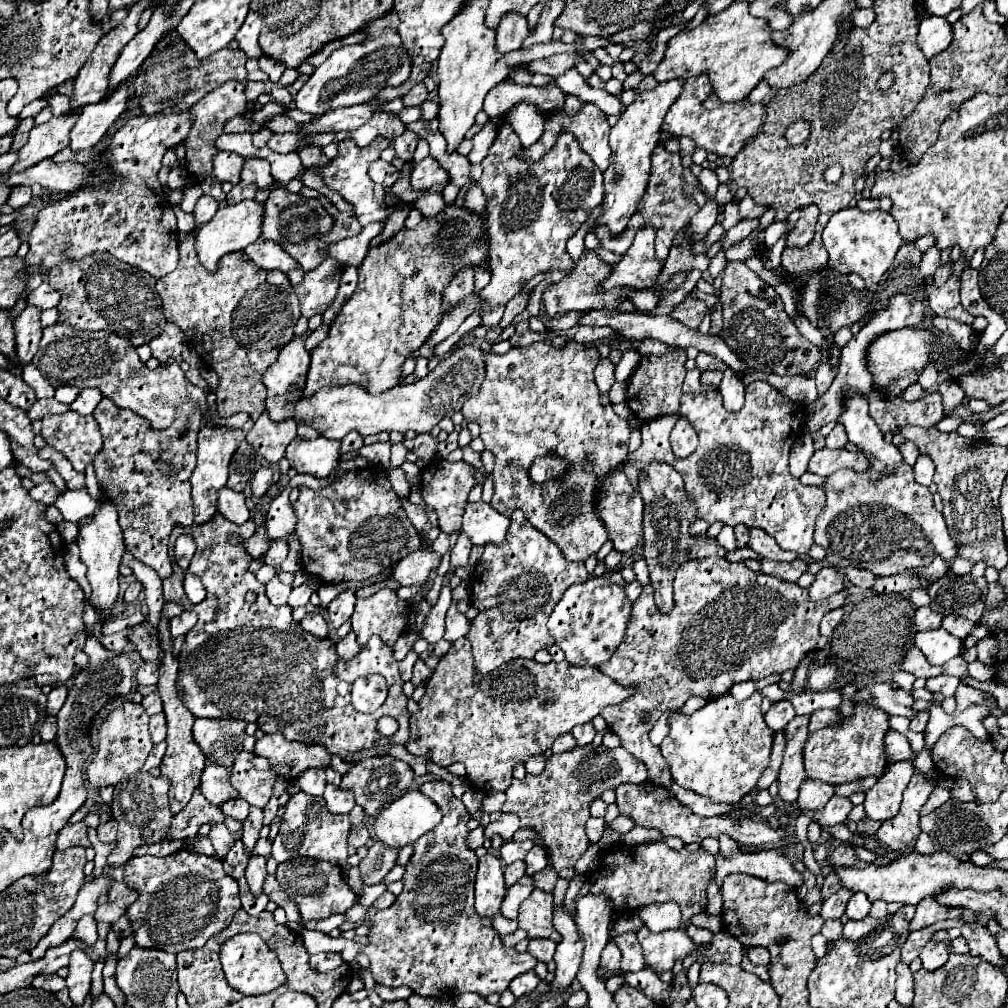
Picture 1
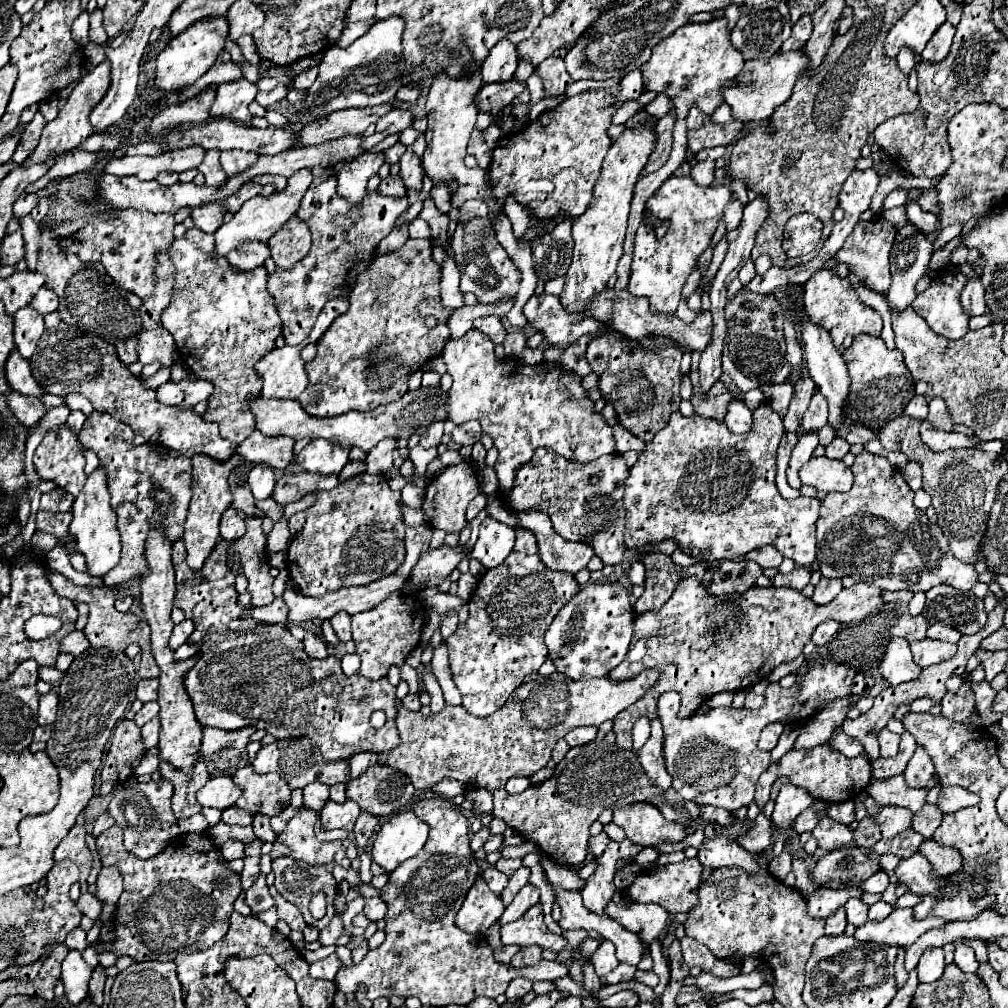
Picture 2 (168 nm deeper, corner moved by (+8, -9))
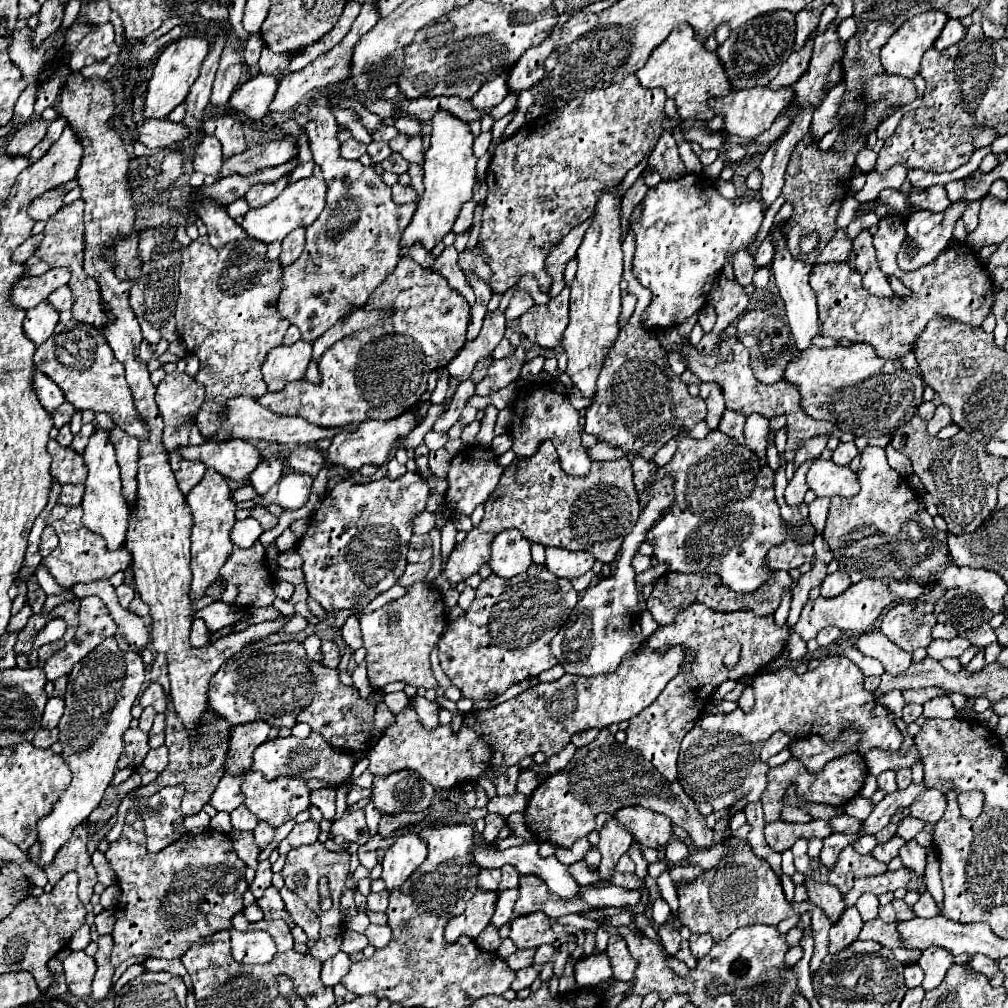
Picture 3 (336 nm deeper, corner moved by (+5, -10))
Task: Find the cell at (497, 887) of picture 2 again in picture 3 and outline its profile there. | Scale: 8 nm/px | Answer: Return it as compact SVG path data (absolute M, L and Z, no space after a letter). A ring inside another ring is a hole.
M481 868L481 872L479 872L479 888L495 892L499 882L501 882L501 870L497 870L497 868Z

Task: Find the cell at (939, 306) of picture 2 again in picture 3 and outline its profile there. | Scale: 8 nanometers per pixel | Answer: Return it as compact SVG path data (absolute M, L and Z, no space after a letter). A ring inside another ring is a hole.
M887 216L879 222L879 230L873 236L873 246L877 252L877 260L881 270L887 276L899 278L907 288L913 290L913 298L903 300L901 306L875 298L861 286L861 276L845 262L827 262L817 264L811 272L811 288L817 294L819 318L823 322L821 334L831 336L835 340L851 340L851 342L869 342L881 358L899 358L903 352L913 348L917 334L927 326L933 316L947 316L969 326L979 326L985 312L991 312L995 302L993 284L987 272L983 272L983 262L977 260L975 250L965 244L949 246L937 262L923 266L915 272L901 272L895 256L905 238L905 216Z

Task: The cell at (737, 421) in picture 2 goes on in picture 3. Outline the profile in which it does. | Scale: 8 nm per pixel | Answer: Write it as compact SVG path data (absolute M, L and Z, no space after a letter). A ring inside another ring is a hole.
M751 414L745 420L745 446L749 446L751 452L755 452L761 460L761 464L765 464L765 448L767 448L767 432L769 432L769 420L761 414Z

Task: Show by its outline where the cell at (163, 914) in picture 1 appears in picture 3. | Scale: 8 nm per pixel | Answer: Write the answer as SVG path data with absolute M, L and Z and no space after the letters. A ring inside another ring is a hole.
M129 810L121 836L109 844L105 858L117 874L121 886L121 900L115 910L115 928L113 928L113 952L111 962L119 966L131 956L153 956L153 958L181 958L193 942L209 940L215 932L233 930L231 918L243 910L243 894L249 888L245 880L245 864L237 858L231 838L227 834L205 830L201 834L185 834L173 842L171 848L165 848L157 854L145 850L145 836L139 816Z

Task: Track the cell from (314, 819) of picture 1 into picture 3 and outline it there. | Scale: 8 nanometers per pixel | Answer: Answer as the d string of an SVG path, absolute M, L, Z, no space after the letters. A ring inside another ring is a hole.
M307 820L303 824L295 824L295 828L291 830L291 834L285 840L281 840L281 844L277 848L279 856L285 856L293 848L315 844L317 836L319 836L319 824L315 820Z

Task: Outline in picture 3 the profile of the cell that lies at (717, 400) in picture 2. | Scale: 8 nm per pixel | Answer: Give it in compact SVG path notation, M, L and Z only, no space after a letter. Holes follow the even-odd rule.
M725 410L721 416L721 422L719 422L719 432L727 434L743 444L743 422L745 422L745 416L741 416L733 410Z

